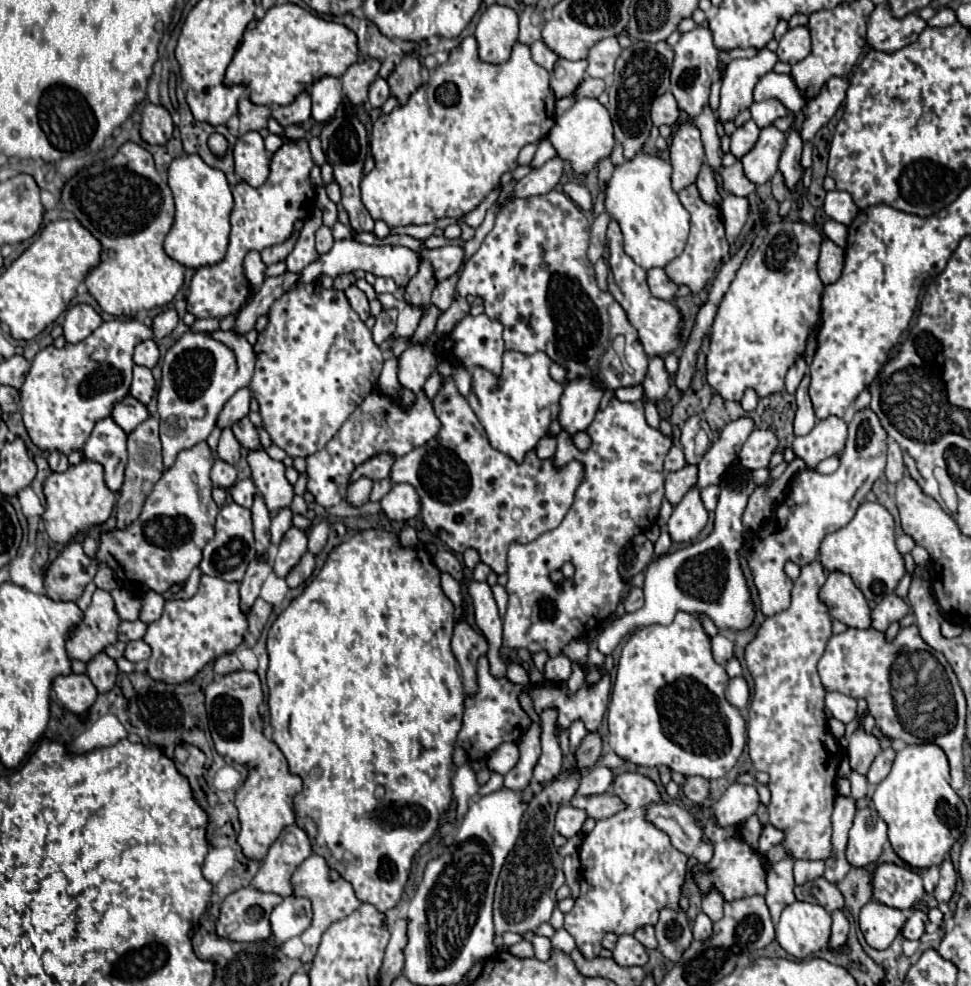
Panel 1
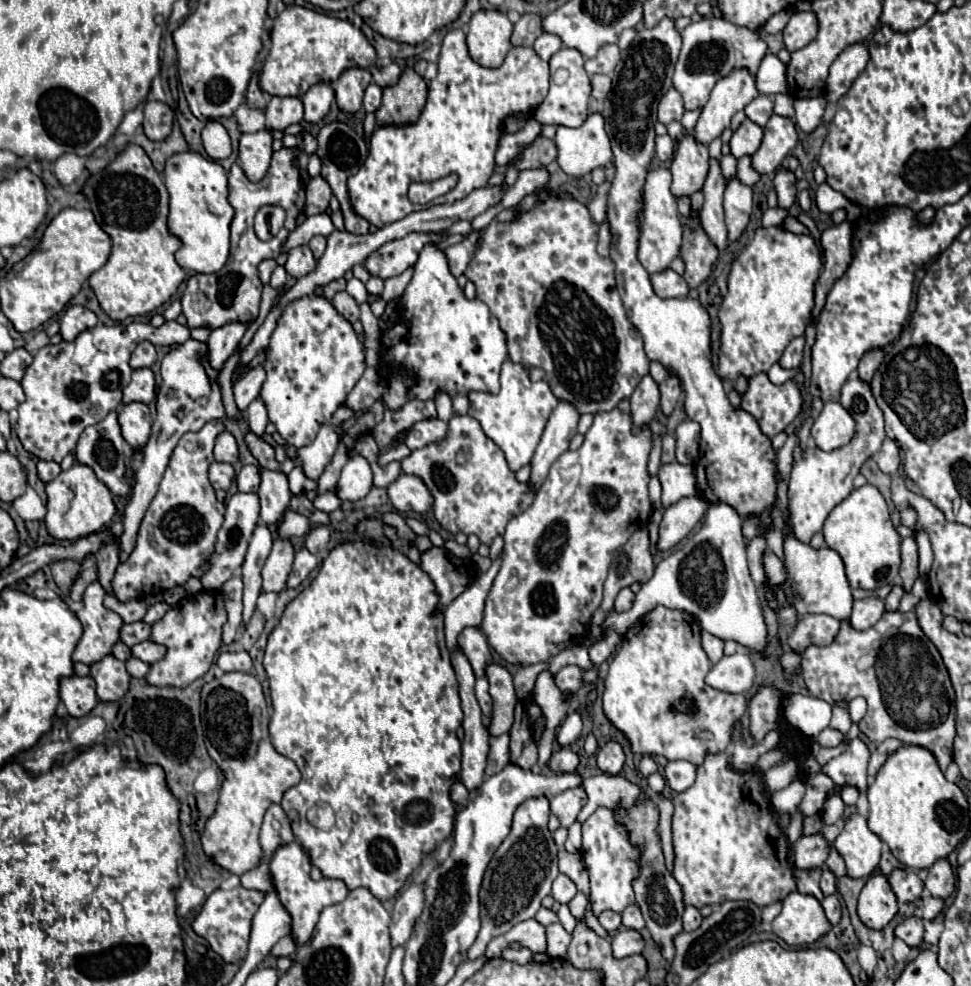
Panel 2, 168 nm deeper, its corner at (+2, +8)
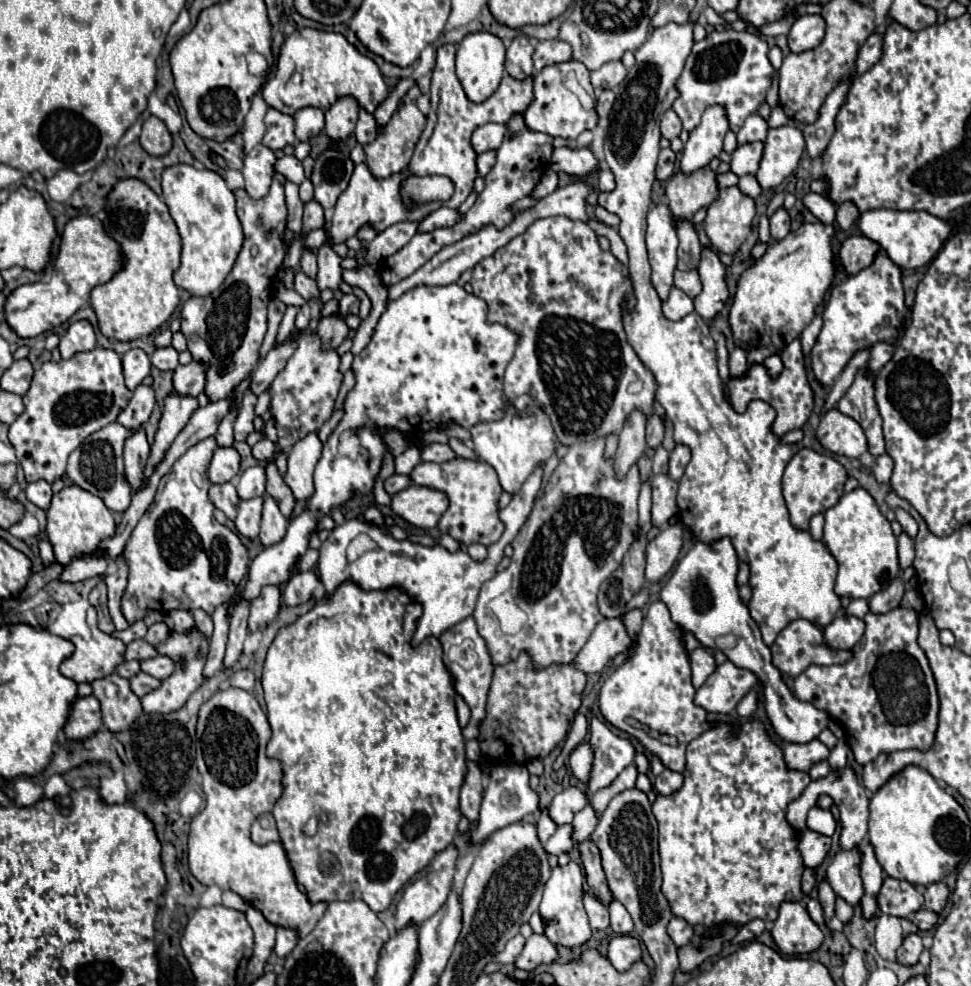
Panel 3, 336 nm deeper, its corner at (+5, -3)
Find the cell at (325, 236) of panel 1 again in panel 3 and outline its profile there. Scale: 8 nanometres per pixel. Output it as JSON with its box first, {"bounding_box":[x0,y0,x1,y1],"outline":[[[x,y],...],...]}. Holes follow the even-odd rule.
{"bounding_box":[300,250,318,278],"outline":[[[306,250],[306,252],[302,254],[300,268],[302,268],[302,272],[304,272],[306,276],[310,276],[310,278],[316,278],[316,274],[318,274],[318,268],[316,268],[316,256],[314,256],[314,252]]]}

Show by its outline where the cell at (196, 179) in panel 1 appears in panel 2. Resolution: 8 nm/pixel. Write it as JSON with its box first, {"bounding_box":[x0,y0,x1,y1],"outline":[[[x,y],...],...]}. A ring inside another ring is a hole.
{"bounding_box":[165,151,233,273],"outline":[[[195,151],[175,153],[169,157],[169,161],[165,165],[165,185],[171,195],[169,233],[181,241],[181,247],[175,253],[177,263],[183,269],[189,269],[193,273],[217,273],[229,257],[229,225],[233,219],[233,209],[227,201],[227,173],[225,173],[225,169],[217,161],[205,159],[201,153],[195,153]]]}

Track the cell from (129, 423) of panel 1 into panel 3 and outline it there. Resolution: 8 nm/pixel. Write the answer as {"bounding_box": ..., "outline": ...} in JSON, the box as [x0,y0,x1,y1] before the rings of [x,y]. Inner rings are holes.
{"bounding_box":[124,430,150,490],"outline":[[[136,430],[124,444],[124,464],[126,464],[126,480],[132,490],[138,490],[144,484],[144,466],[150,454],[150,446],[146,442],[144,430]]]}

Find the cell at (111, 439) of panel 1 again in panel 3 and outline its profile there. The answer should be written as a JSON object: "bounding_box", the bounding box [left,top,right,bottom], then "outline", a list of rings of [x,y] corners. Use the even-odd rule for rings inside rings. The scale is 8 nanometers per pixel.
{"bounding_box":[66,422,132,512],"outline":[[[112,422],[112,424],[104,426],[102,430],[94,432],[92,436],[88,436],[84,440],[84,444],[80,444],[80,448],[76,448],[68,458],[66,476],[76,486],[80,486],[80,488],[92,492],[94,496],[102,498],[104,504],[112,512],[124,512],[130,504],[130,486],[124,478],[124,462],[122,462],[122,446],[130,434],[132,434],[132,430],[124,428],[118,422]]]}

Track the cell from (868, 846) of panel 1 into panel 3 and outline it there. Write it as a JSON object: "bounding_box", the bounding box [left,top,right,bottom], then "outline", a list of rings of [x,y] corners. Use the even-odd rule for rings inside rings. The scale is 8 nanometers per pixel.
{"bounding_box":[826,850,864,904],"outline":[[[840,850],[826,872],[826,880],[830,882],[836,896],[844,898],[848,904],[860,904],[864,896],[864,886],[860,878],[860,852],[854,850]]]}

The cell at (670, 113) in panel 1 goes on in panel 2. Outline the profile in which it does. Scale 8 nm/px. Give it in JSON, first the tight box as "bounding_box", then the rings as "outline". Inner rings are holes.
{"bounding_box":[659,87,683,125],"outline":[[[671,87],[659,101],[659,121],[667,125],[671,121],[681,121],[681,115],[683,115],[683,99],[679,91]]]}

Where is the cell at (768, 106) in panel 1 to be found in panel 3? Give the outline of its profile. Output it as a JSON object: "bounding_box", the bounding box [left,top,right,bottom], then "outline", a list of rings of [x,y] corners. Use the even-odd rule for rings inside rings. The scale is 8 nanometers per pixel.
{"bounding_box":[738,114,768,146],"outline":[[[756,114],[756,116],[750,116],[744,126],[740,128],[738,132],[738,146],[742,144],[750,144],[750,142],[756,142],[756,140],[766,140],[766,130],[768,130],[768,124]]]}

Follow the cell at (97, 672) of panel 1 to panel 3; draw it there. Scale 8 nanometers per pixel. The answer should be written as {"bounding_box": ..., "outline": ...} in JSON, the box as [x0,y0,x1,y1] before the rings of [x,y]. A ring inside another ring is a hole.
{"bounding_box":[92,674,142,732],"outline":[[[118,674],[106,676],[102,680],[94,680],[92,682],[92,694],[100,700],[102,704],[102,720],[104,720],[104,728],[108,728],[110,732],[122,732],[128,730],[142,714],[142,706],[138,696],[130,690],[130,684],[126,678],[120,678]],[[108,682],[114,682],[118,688],[118,696],[116,698],[108,698],[104,688]]]}

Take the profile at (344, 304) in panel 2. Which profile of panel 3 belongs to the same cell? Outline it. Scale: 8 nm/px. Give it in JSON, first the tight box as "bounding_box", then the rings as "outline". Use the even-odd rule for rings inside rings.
{"bounding_box":[318,316,348,350],"outline":[[[332,316],[322,318],[318,324],[318,336],[322,340],[322,350],[336,350],[348,336],[348,326],[344,320]]]}

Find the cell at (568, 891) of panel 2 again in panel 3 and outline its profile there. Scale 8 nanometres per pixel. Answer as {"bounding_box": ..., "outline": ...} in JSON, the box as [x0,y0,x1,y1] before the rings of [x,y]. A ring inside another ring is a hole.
{"bounding_box":[540,862,592,950],"outline":[[[568,862],[562,868],[560,866],[554,868],[550,880],[544,886],[544,894],[542,894],[542,902],[540,902],[540,916],[542,916],[542,920],[548,922],[544,928],[544,936],[556,946],[566,946],[570,950],[576,950],[584,942],[588,942],[592,936],[592,928],[590,928],[588,916],[582,906],[582,894],[584,894],[582,884],[584,884],[584,872],[582,872],[580,864]]]}

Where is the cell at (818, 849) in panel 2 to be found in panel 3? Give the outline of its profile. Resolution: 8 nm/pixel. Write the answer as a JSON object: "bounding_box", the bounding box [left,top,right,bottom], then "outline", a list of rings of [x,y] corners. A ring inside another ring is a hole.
{"bounding_box":[798,828,830,868],"outline":[[[806,828],[806,830],[802,832],[802,836],[800,836],[798,850],[800,850],[800,854],[802,854],[804,866],[816,868],[816,866],[822,864],[822,860],[826,858],[826,854],[828,854],[828,850],[830,850],[830,838]]]}

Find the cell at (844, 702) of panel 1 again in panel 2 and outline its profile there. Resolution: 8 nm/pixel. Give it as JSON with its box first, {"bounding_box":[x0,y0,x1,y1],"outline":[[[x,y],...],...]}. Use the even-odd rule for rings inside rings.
{"bounding_box":[831,701,851,733],"outline":[[[835,701],[833,703],[833,719],[831,719],[831,727],[847,733],[851,727],[851,717],[849,717],[849,707],[845,701]]]}

